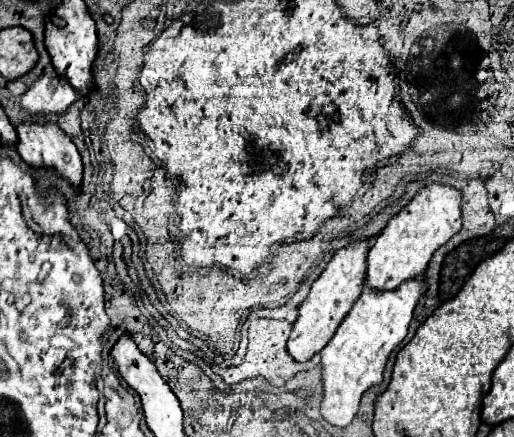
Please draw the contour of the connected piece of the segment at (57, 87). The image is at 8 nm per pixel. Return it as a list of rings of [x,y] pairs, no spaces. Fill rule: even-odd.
[[[42,76],[32,88],[28,88],[22,96],[22,108],[28,114],[64,114],[76,100],[76,92],[66,80],[54,78],[48,80]]]

